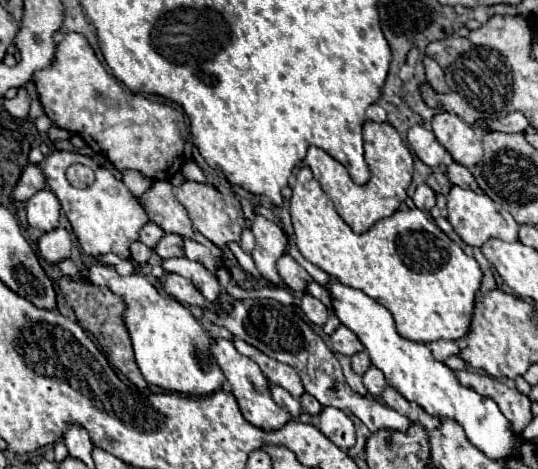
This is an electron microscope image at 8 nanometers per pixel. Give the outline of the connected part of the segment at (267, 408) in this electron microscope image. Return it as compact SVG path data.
M220 339L220 341L214 341L212 345L212 353L220 365L220 369L224 371L228 383L232 385L232 393L236 397L236 401L240 401L240 411L244 415L246 421L250 421L252 425L264 429L264 431L272 431L272 429L280 429L284 427L288 421L292 421L292 415L286 413L282 407L278 407L272 399L272 393L270 393L270 383L266 379L266 375L260 371L260 367L250 361L248 357L240 355L236 349L234 349L234 343L232 341L226 341L226 339Z

